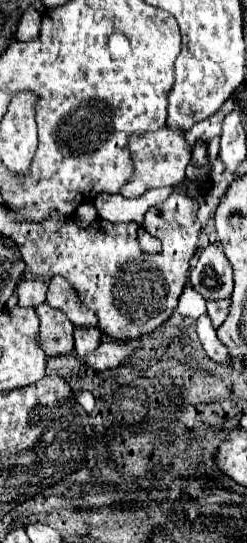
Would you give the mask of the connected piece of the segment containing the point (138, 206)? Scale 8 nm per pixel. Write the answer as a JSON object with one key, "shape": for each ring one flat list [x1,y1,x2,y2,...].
{"shape":[[159,188,159,190,149,190,145,196,139,196,135,200,129,200,121,194,101,194,97,200,93,200,99,218,109,220,109,222,139,222,149,206,155,206,163,202,169,196,169,188]]}

